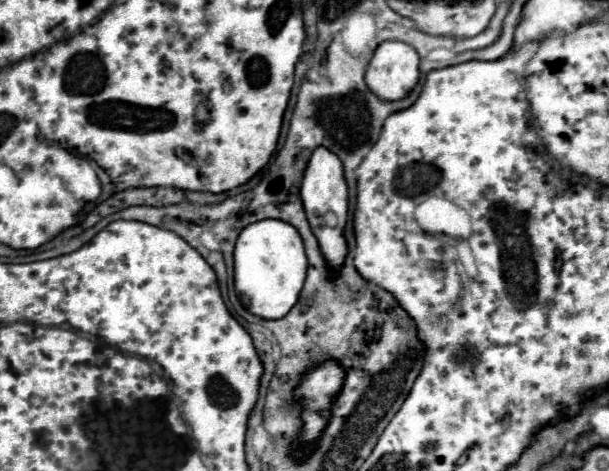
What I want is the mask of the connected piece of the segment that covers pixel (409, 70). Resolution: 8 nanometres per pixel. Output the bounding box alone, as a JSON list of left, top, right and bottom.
[365,41,419,101]

